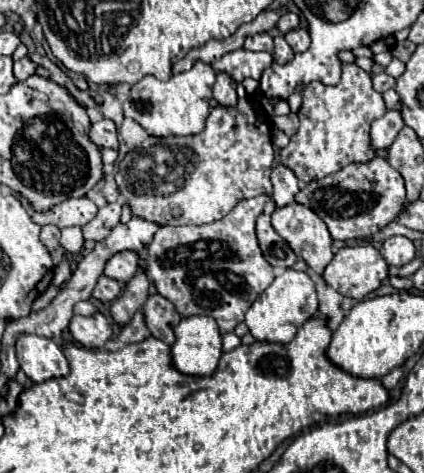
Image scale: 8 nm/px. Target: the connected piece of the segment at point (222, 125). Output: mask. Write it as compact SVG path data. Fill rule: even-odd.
M240 98L234 108L216 106L206 128L198 136L146 138L118 164L116 184L132 216L160 226L202 226L224 218L240 200L272 194L270 170L274 148L270 142L270 122L254 112L248 98Z

